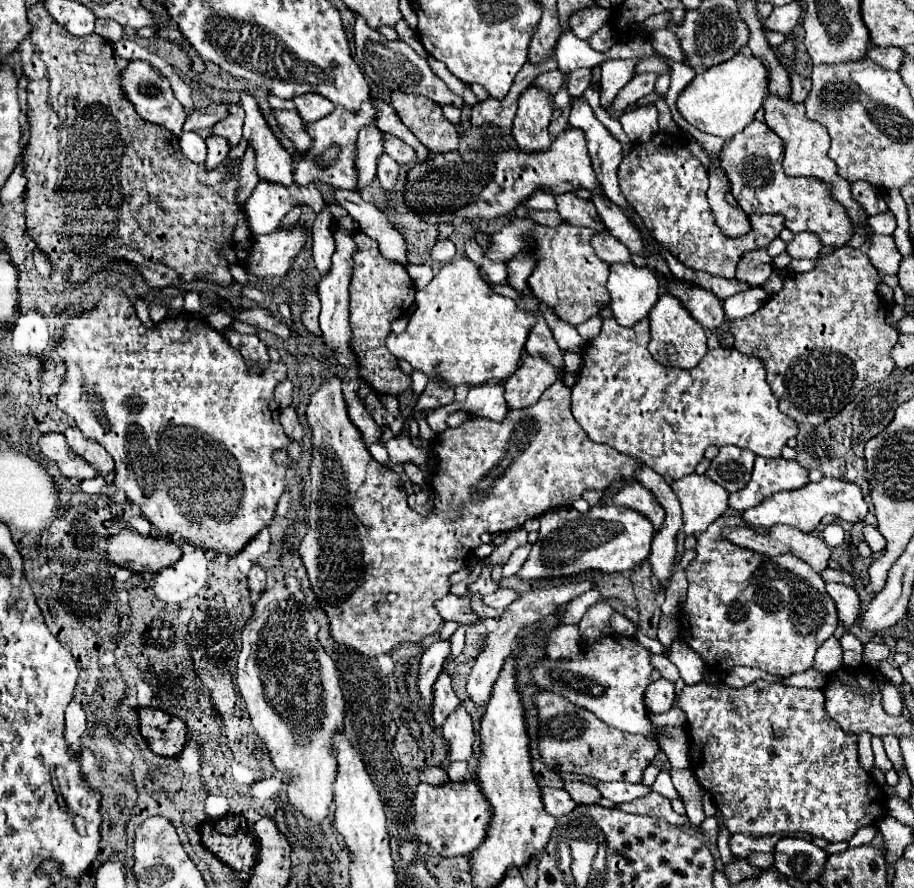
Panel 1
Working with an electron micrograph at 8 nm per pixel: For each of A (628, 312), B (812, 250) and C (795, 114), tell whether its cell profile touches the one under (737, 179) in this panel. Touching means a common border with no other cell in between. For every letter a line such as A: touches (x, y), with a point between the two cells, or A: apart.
A: apart
B: touches (813, 233)
C: touches (809, 176)

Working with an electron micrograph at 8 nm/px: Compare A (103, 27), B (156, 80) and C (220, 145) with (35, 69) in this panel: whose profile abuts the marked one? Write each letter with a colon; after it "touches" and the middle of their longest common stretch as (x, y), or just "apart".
A: touches (103, 37)
B: touches (135, 108)
C: touches (214, 167)

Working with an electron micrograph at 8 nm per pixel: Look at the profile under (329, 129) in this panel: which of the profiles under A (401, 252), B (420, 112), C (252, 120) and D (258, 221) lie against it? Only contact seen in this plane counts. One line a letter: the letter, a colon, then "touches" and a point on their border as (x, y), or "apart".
A: touches (345, 189)
B: apart
C: touches (294, 170)
D: touches (303, 185)

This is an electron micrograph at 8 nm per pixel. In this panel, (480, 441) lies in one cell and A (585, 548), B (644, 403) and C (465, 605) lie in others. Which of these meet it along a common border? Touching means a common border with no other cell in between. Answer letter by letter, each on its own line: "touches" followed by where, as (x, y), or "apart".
A: touches (555, 507)
B: touches (596, 441)
C: touches (437, 610)

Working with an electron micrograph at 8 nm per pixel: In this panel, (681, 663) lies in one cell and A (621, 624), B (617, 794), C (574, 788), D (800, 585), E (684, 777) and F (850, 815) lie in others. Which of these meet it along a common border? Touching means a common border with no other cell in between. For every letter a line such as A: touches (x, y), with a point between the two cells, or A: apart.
A: apart
B: apart
C: apart
D: touches (695, 653)
E: apart
F: touches (694, 683)

